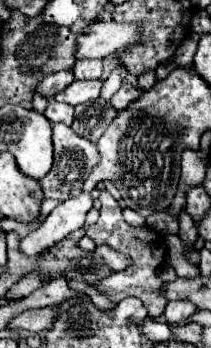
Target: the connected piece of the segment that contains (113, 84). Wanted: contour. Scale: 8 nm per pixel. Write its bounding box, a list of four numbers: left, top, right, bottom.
[100,66,122,101]

